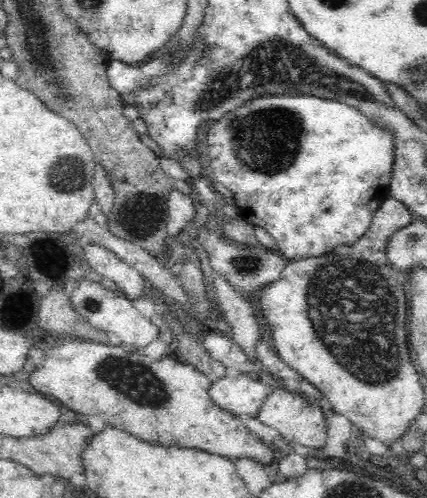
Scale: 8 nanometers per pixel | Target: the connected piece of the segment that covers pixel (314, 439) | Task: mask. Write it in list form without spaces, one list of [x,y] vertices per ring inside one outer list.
[[[275,385],[270,389],[257,417],[262,424],[278,431],[283,439],[291,444],[298,442],[302,446],[317,449],[321,449],[326,444],[327,422],[322,408],[301,392],[289,391],[281,385]]]

